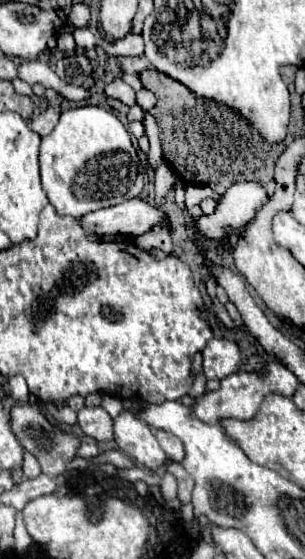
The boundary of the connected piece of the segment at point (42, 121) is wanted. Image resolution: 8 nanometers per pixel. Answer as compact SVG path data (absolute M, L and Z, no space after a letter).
M47 89L45 95L47 95L47 99L51 101L51 107L49 107L45 113L41 113L39 117L31 119L31 123L29 123L31 131L35 131L39 137L49 135L49 133L53 131L57 119L59 119L59 103L61 103L61 97L59 97L53 89Z

